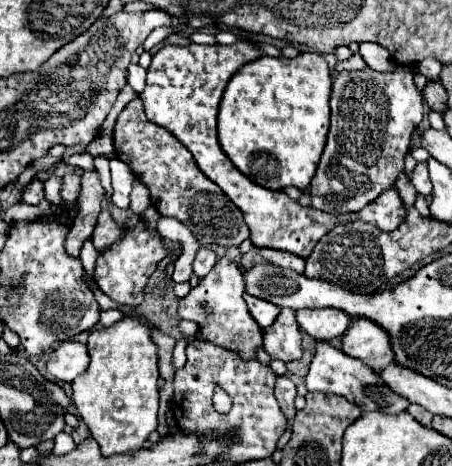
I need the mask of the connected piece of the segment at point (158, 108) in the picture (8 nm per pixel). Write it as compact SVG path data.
M237 40L231 46L213 44L213 46L201 46L201 44L187 44L187 46L163 46L159 52L153 54L153 62L147 70L147 86L141 92L141 100L145 106L147 118L171 132L195 158L201 172L213 180L243 212L243 218L251 230L251 242L257 248L275 248L293 252L301 258L307 258L313 250L313 246L331 232L337 224L345 224L349 220L363 220L371 222L377 228L391 232L395 230L403 216L403 202L395 188L385 190L379 198L369 202L367 208L355 214L339 214L337 218L333 214L325 214L323 210L313 210L301 206L297 200L291 200L285 192L271 192L263 186L257 186L255 182L249 182L245 174L241 174L233 162L225 158L225 152L221 150L221 144L217 142L217 114L219 114L219 100L223 98L223 92L227 88L227 82L231 76L251 60L257 60L261 56L261 48L247 40Z

